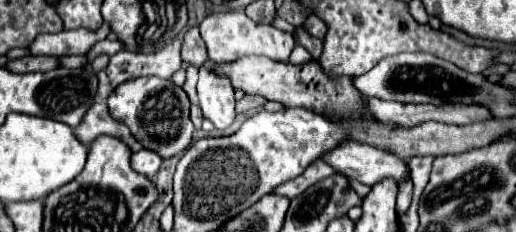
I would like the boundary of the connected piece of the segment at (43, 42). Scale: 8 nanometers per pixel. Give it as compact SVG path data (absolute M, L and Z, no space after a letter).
M103 24L97 32L89 30L61 30L57 34L39 34L27 48L33 56L71 56L85 54L97 40L109 34L109 26Z

